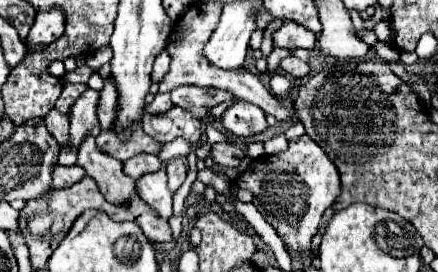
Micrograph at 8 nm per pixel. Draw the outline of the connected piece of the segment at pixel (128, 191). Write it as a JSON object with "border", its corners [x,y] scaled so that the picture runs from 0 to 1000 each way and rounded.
{"border":[[[194,507],[180,551],[176,603],[208,647],[244,743],[285,757],[308,713],[308,662],[281,632],[281,596],[263,588],[217,537],[217,507]]]}

